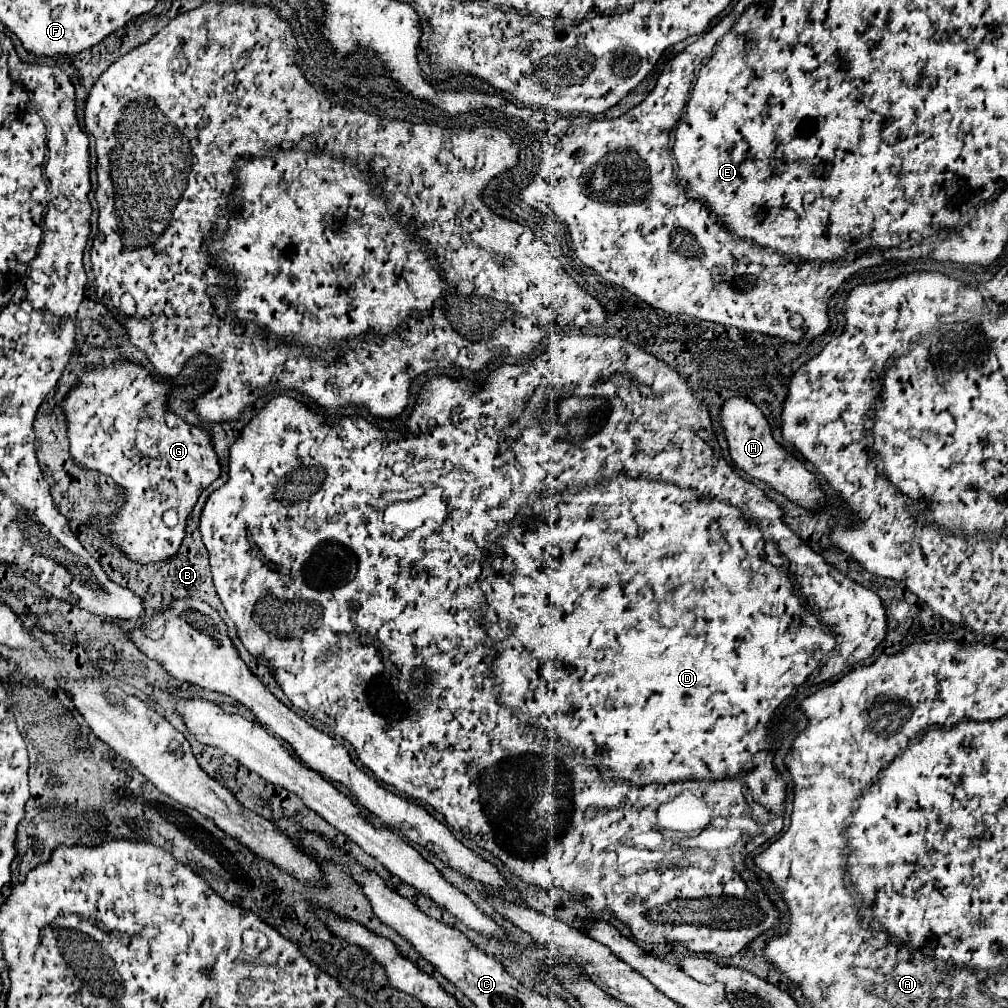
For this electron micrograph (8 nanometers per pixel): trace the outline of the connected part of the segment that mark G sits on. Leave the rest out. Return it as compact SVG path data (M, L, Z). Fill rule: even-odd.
M117 362L117 364L111 364L111 366L105 366L105 368L85 368L81 374L79 374L79 382L67 392L67 396L63 398L61 402L61 410L65 414L65 420L67 420L67 438L69 438L69 450L71 450L71 458L75 462L75 466L83 468L83 470L97 470L99 474L105 474L105 476L111 476L115 480L115 484L119 488L125 490L125 504L121 506L121 510L113 516L113 520L109 518L109 522L101 524L101 536L109 538L111 540L111 546L119 552L123 552L129 560L133 562L139 562L139 564L155 564L155 562L165 562L169 558L175 558L177 556L177 550L185 538L185 522L191 514L191 510L195 508L195 502L199 498L199 494L213 482L219 478L221 474L221 466L219 466L219 458L215 454L215 448L213 448L213 442L211 442L211 436L199 428L199 426L191 426L187 424L181 416L177 416L175 412L169 410L169 394L171 394L173 386L171 384L163 384L163 382L155 382L153 376L139 364L139 362ZM167 510L177 510L177 516L179 516L179 522L175 526L167 526L163 522L163 514Z

